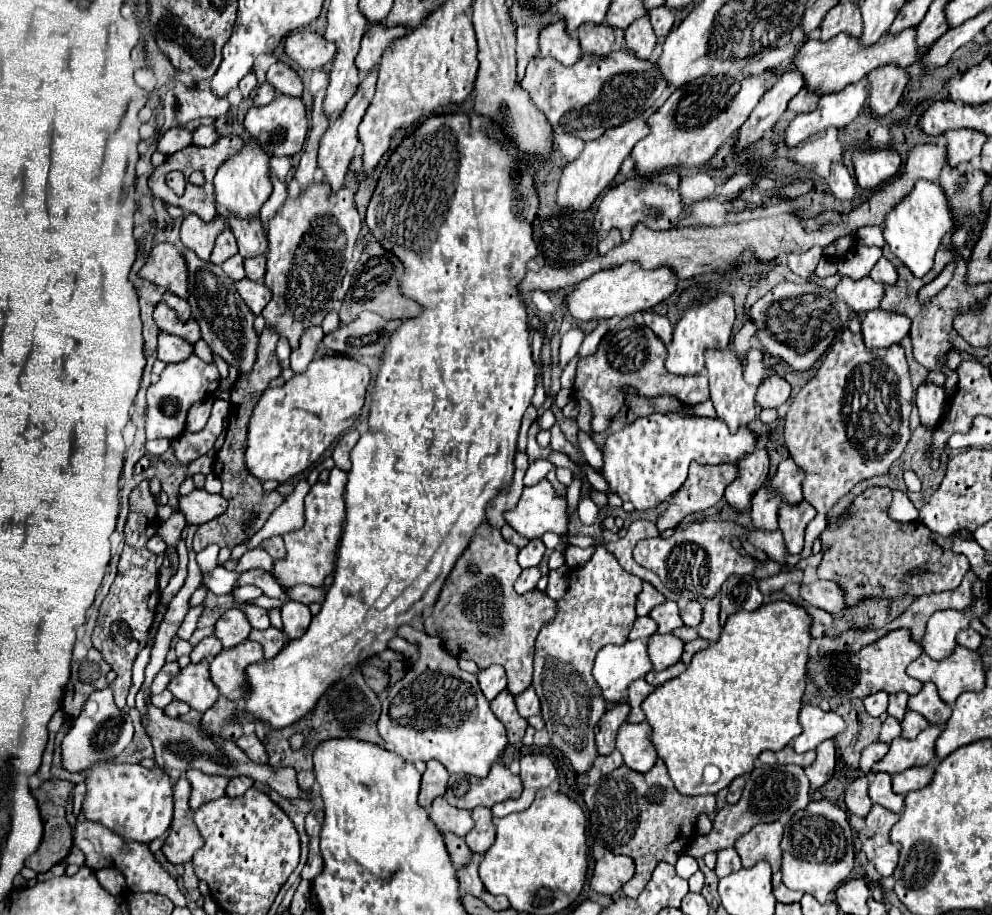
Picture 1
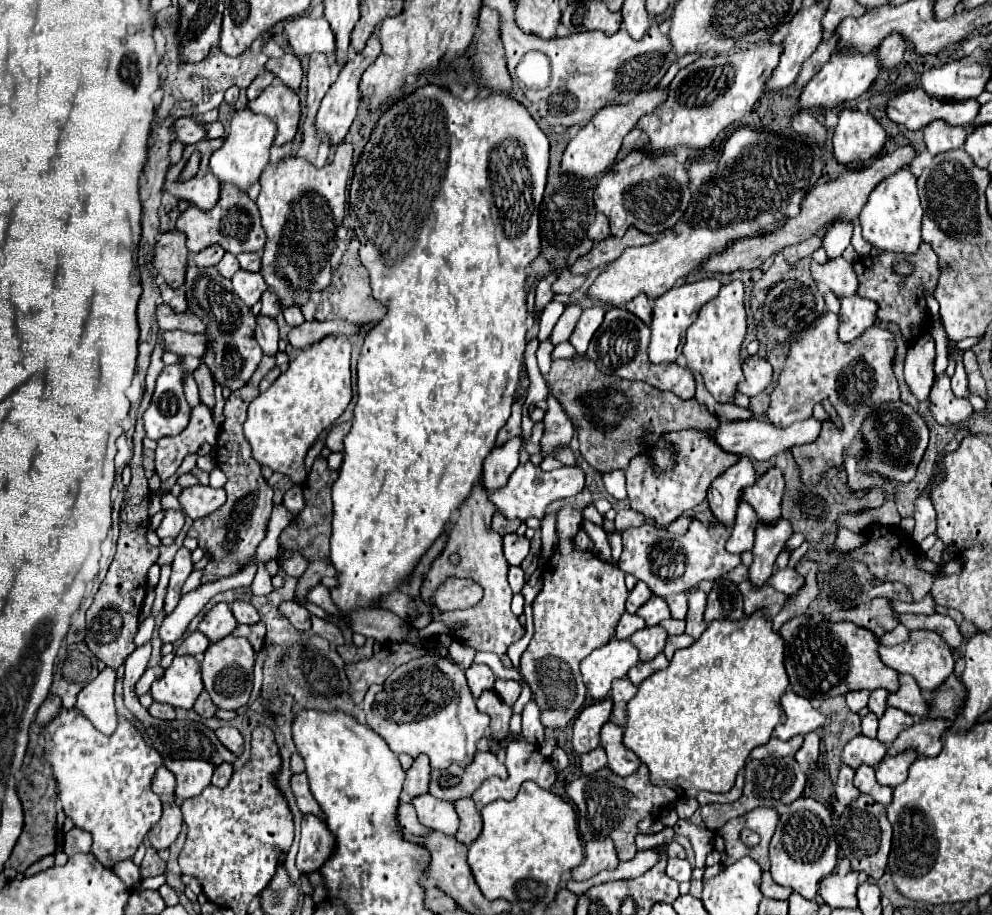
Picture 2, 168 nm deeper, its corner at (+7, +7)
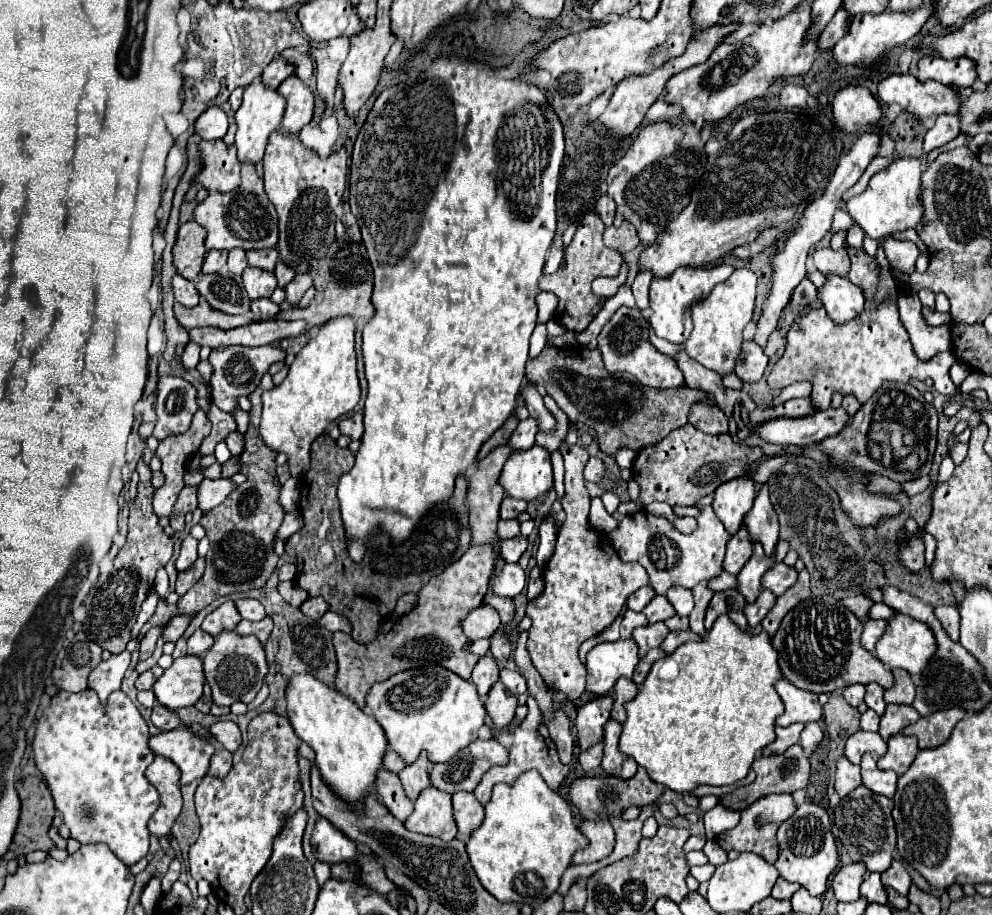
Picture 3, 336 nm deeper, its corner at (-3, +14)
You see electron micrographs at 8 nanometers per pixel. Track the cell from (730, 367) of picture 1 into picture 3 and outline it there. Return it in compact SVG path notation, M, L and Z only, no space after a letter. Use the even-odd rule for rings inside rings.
M734 270L734 274L714 286L712 294L692 306L694 330L684 342L686 354L702 366L718 372L720 376L732 374L736 364L742 360L742 330L752 320L756 298L756 274L752 270Z

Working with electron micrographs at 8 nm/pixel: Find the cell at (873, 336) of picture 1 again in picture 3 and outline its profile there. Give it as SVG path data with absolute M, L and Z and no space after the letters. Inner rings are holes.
M826 276L826 278L828 282L820 288L822 302L836 324L854 320L860 312L864 312L866 298L864 298L864 292L856 288L856 284L840 276Z

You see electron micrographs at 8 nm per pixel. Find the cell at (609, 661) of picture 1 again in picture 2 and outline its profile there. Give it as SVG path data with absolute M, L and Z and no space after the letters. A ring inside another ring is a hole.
M610 639L606 645L594 649L582 663L580 673L594 699L606 699L614 679L626 677L628 669L638 663L638 649L626 639Z

